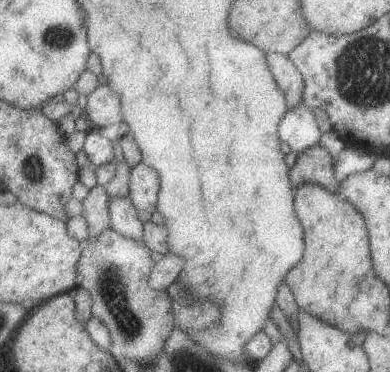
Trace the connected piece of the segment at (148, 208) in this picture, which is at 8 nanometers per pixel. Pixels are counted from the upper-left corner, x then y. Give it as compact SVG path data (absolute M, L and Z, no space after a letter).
M143 161L130 170L130 196L143 224L152 220L157 212L158 194L160 191L160 176L158 172Z

